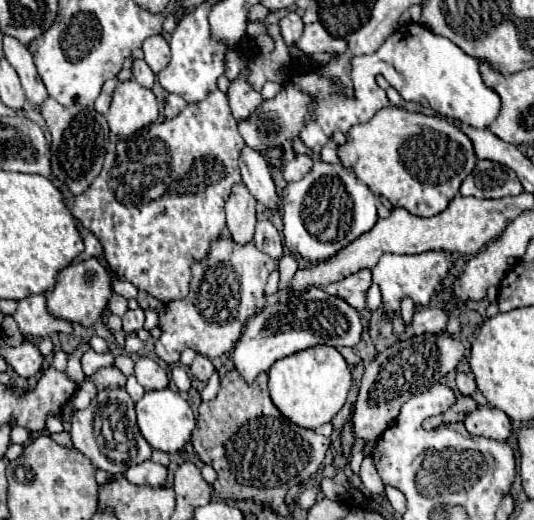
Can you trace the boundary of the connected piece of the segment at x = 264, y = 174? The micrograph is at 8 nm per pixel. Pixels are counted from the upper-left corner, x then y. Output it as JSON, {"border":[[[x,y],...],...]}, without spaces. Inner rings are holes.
{"border":[[[244,147],[240,153],[240,175],[244,185],[250,189],[250,193],[256,197],[256,201],[262,201],[268,209],[278,209],[278,195],[274,181],[270,177],[270,167],[266,159],[256,153],[250,147]]]}

